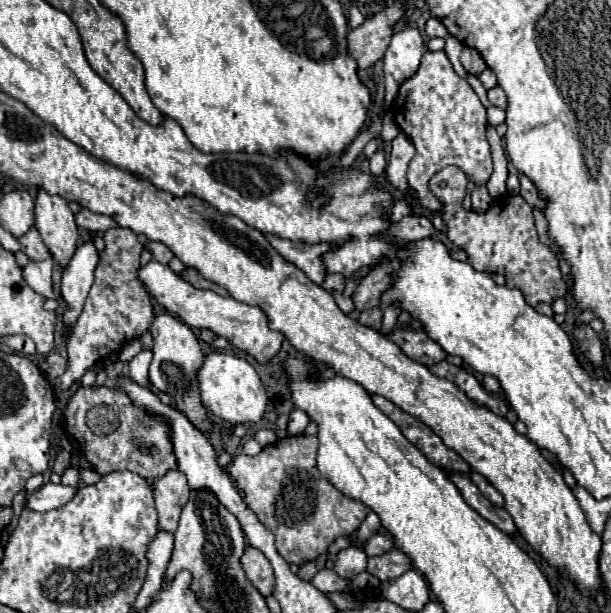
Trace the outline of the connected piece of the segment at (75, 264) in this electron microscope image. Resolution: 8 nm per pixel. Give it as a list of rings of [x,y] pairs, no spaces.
[[[87,240],[81,246],[77,246],[75,254],[71,256],[71,260],[63,272],[61,294],[69,306],[69,310],[65,312],[65,322],[69,326],[73,326],[81,314],[83,302],[85,302],[89,288],[93,284],[93,278],[95,278],[97,260],[99,260],[99,252],[97,252],[93,240]]]

